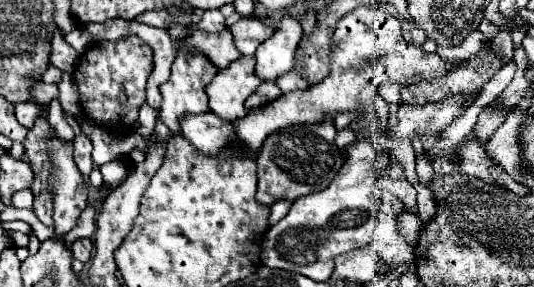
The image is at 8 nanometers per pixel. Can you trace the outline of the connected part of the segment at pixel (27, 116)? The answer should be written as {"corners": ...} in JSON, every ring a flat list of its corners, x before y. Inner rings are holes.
{"corners":[[18,103,18,105,16,105,16,119,18,119,24,127,32,127,38,115,40,115,40,109,38,109,38,105,34,105,34,103]]}

